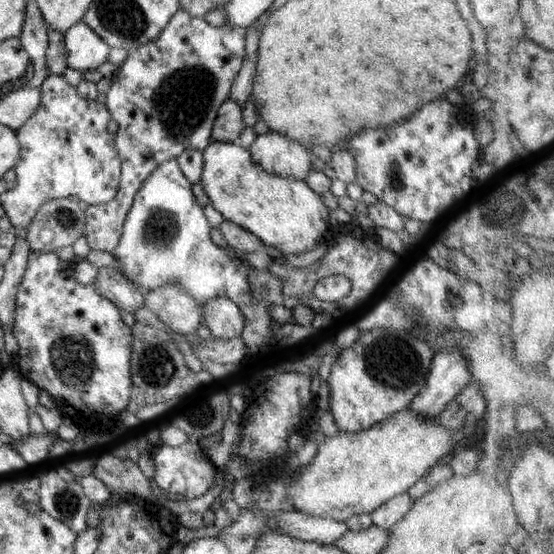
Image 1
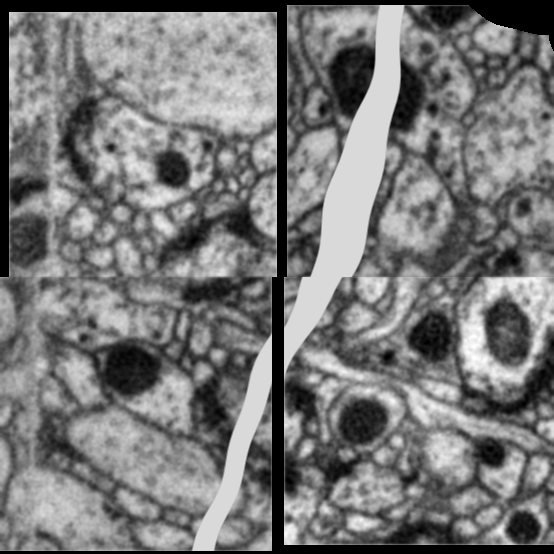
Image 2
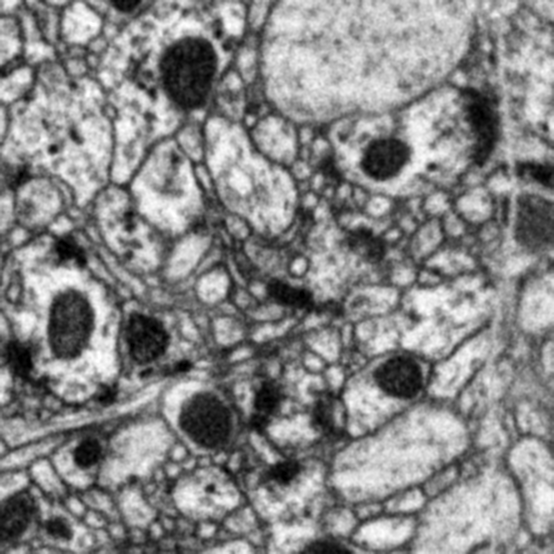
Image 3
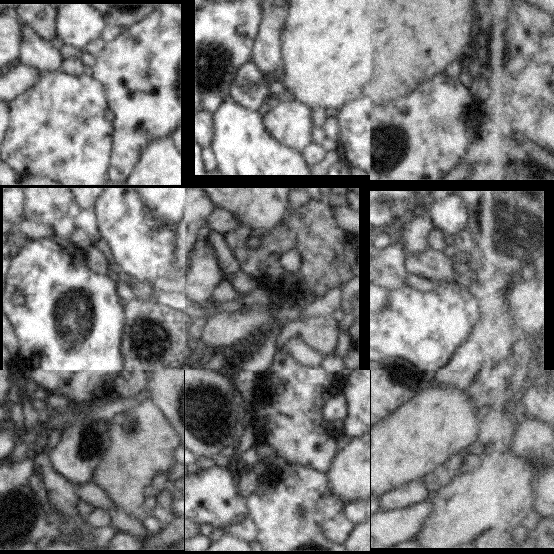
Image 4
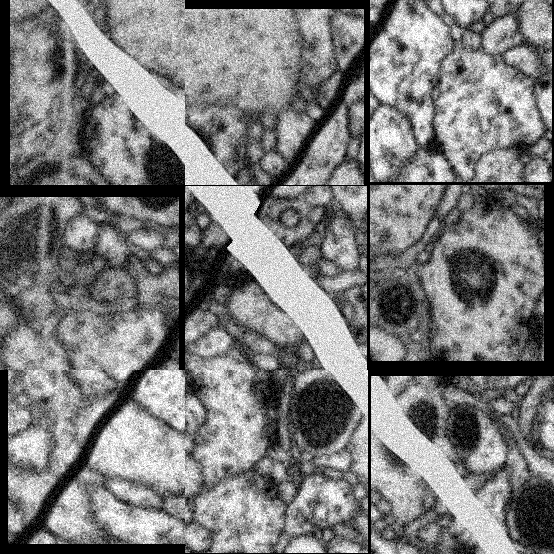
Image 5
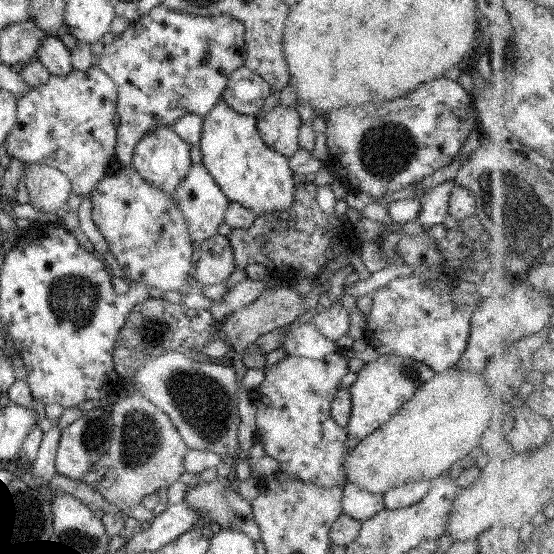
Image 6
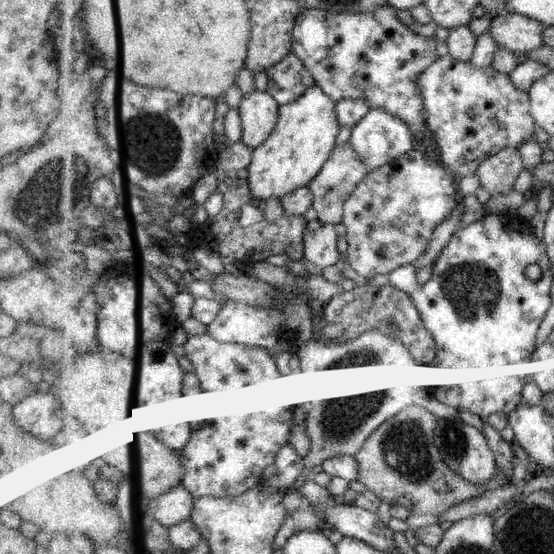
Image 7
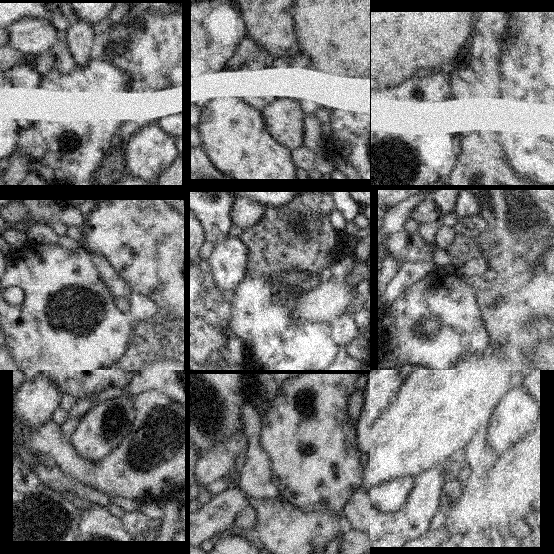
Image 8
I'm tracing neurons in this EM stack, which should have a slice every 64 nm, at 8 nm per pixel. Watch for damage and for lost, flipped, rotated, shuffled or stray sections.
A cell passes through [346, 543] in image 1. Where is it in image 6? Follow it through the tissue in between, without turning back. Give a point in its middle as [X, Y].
[388, 535]

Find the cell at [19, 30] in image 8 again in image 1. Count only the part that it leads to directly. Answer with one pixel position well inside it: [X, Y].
[1, 62]

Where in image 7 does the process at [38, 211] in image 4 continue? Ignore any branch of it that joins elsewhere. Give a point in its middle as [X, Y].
[499, 173]

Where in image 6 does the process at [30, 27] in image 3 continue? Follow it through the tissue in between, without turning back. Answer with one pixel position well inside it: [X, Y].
[50, 54]

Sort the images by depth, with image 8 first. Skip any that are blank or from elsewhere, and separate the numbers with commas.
8, 7, 6, 5, 4, 3, 2, 1

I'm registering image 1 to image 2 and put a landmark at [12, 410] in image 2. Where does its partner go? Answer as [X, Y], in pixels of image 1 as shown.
[515, 413]

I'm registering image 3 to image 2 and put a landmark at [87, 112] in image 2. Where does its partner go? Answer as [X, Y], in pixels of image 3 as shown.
[468, 102]

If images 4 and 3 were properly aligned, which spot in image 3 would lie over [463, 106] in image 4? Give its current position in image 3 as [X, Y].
[470, 110]

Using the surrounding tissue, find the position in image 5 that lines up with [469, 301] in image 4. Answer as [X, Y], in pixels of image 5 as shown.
[62, 328]

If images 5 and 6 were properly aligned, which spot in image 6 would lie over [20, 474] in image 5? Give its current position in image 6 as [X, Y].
[538, 461]

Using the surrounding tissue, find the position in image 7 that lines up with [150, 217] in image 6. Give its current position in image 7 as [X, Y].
[390, 200]

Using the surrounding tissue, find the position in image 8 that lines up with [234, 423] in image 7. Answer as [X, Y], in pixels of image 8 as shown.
[312, 427]

